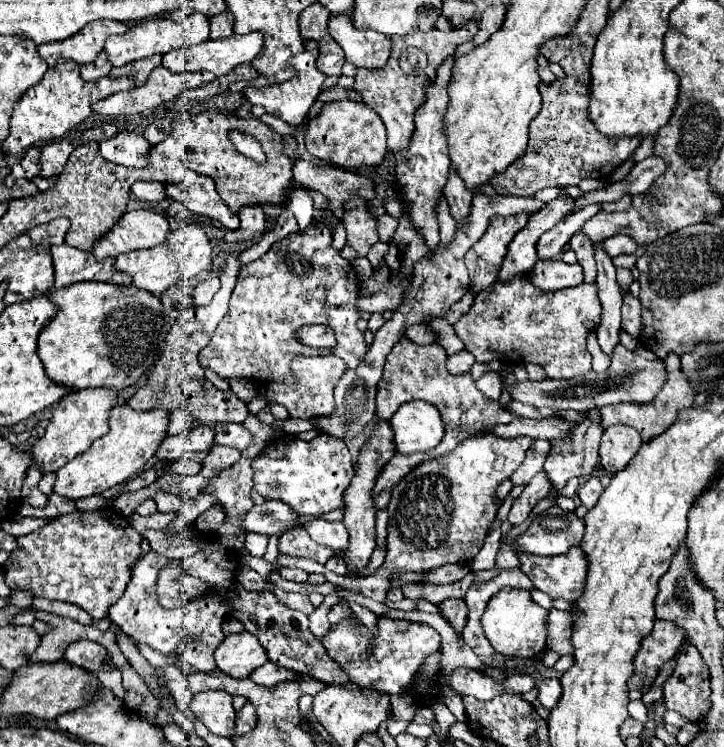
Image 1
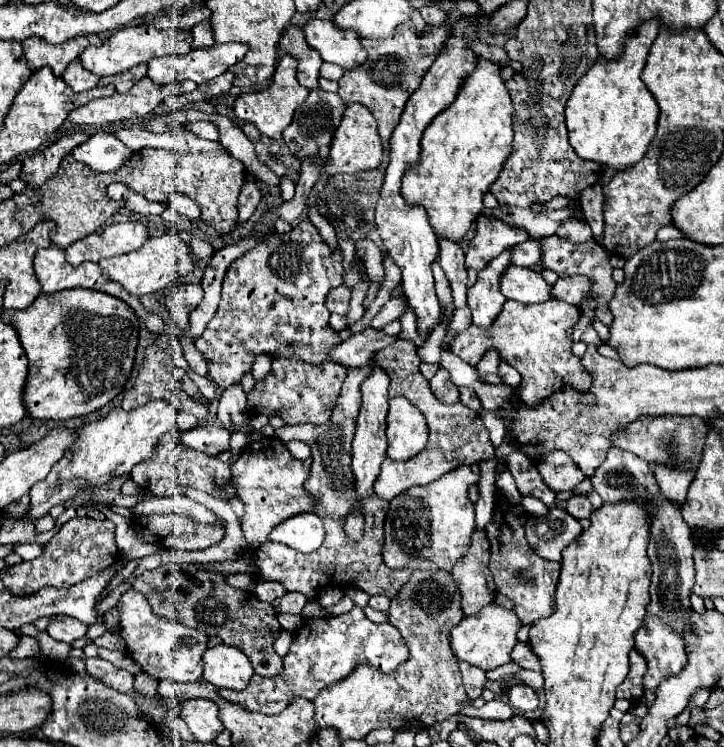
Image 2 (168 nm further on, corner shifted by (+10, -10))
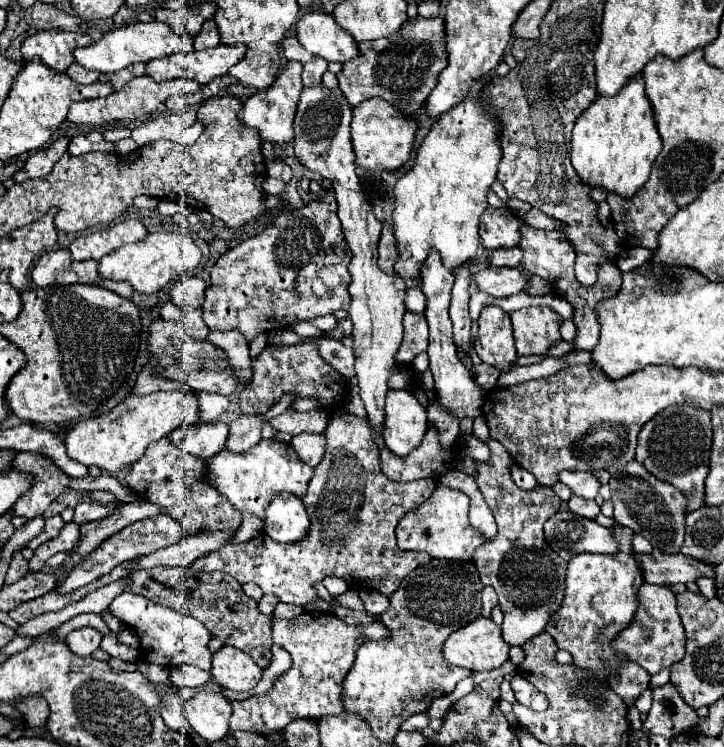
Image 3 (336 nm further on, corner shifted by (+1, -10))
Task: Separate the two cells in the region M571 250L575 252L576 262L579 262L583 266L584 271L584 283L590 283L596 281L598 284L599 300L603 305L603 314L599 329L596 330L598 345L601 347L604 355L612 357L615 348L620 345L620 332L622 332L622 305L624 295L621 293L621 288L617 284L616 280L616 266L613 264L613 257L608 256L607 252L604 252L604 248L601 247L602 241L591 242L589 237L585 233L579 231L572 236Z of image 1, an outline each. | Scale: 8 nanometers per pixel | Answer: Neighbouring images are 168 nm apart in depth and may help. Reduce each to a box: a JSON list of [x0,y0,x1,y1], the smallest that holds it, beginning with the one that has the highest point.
[[571,231,596,283],[593,241,624,357]]

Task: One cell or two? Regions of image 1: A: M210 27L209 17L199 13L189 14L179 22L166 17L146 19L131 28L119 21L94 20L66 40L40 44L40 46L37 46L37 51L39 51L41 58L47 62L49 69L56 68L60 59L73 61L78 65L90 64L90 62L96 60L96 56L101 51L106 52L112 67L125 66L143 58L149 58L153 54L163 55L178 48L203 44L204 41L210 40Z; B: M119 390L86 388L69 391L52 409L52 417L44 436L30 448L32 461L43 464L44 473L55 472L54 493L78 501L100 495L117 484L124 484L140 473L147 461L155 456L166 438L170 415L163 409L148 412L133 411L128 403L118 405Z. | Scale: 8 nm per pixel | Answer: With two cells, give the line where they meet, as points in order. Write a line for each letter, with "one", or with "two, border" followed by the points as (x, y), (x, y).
A: two, border (130, 29), (122, 33), (110, 34), (104, 40), (104, 50)
B: two, border (118, 405), (109, 412), (108, 430), (95, 439), (84, 451), (75, 455), (55, 472)

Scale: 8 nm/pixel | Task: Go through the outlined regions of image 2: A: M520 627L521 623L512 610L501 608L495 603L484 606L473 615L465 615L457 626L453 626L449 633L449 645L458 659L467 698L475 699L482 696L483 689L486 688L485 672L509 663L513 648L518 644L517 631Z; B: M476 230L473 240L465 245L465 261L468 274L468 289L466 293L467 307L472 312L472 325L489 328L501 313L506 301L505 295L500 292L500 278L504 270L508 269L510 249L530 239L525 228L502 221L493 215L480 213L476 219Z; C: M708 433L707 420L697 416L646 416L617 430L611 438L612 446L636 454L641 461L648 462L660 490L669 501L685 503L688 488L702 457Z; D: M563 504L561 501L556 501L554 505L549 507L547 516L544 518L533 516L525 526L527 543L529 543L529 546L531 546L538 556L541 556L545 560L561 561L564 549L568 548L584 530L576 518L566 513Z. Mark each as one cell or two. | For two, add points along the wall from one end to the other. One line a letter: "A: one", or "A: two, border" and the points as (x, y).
A: two, border (458, 661), (466, 661), (479, 667), (484, 672)
B: two, border (509, 249), (507, 248), (496, 255), (479, 272), (474, 282), (468, 287)
C: two, border (649, 464), (655, 463), (677, 467), (690, 470), (693, 473)
D: one

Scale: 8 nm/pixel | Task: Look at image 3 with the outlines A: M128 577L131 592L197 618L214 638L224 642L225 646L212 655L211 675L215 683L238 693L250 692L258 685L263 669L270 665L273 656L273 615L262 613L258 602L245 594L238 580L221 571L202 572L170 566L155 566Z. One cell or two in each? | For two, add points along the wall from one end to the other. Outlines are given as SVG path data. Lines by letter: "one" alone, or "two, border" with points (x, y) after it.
A: two, border (225, 645), (233, 645), (242, 649), (263, 668)

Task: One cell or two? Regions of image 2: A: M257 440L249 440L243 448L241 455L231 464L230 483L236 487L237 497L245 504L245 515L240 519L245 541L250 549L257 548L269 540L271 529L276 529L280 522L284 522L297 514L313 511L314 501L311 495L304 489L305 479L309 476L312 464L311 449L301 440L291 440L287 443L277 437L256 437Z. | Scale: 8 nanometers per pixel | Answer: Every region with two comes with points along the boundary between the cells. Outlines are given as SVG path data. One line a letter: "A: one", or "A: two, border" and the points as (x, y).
A: two, border (286, 443), (286, 448), (295, 457), (310, 459)

